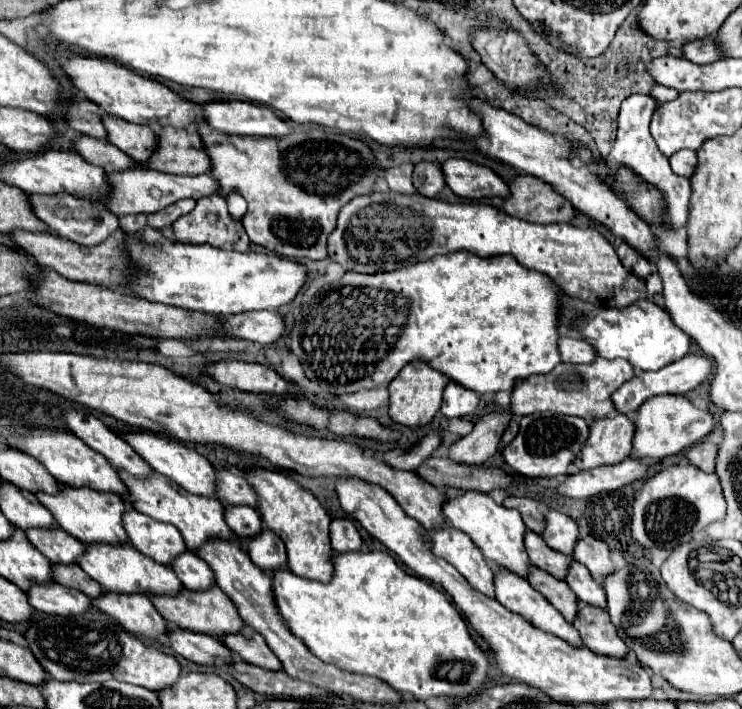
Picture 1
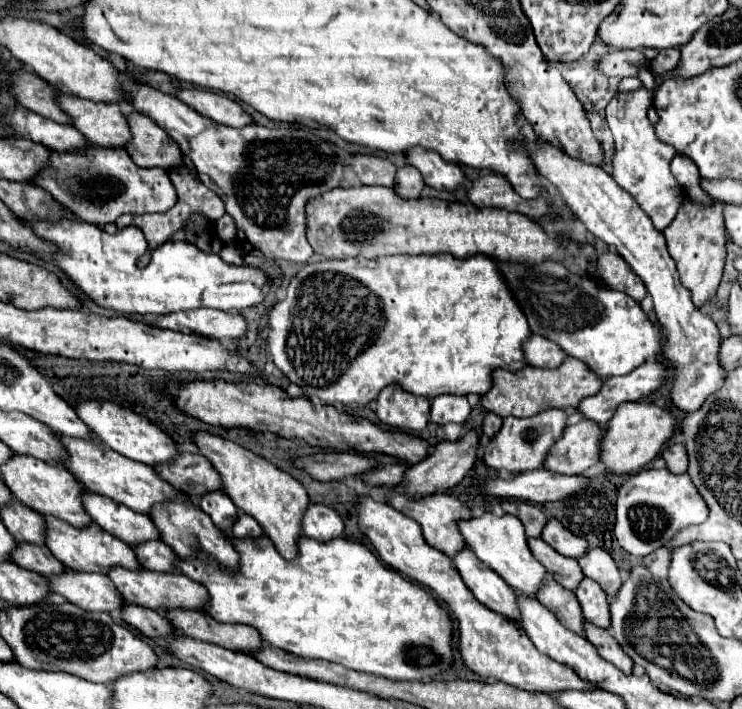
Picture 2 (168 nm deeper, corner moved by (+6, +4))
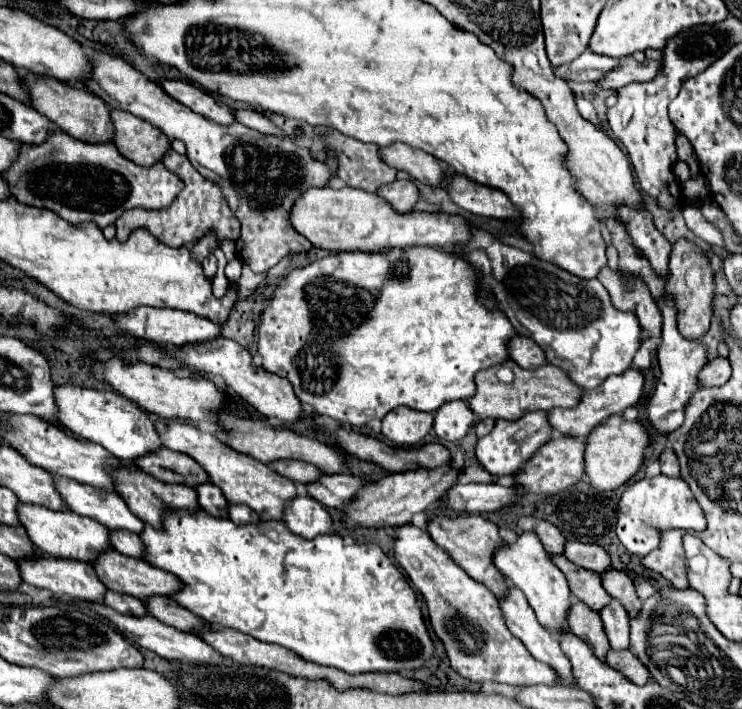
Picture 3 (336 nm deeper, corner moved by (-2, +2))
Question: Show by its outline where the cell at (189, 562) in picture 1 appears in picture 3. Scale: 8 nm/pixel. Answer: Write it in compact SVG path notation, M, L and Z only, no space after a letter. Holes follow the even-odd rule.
M110 532L110 544L114 544L114 548L126 556L142 558L144 554L144 544L134 532Z

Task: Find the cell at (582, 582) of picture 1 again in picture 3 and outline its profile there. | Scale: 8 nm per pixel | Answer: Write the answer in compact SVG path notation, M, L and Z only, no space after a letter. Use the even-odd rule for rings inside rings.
M612 600L602 612L602 622L604 622L604 630L608 634L608 640L612 644L614 650L626 650L630 648L630 620L628 620L628 612L626 608L622 608L622 604L618 604L618 600Z

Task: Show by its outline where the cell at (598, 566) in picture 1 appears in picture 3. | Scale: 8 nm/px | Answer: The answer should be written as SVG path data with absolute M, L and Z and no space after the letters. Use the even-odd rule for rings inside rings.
M610 568L602 576L602 584L604 584L604 590L612 598L616 598L616 600L622 602L622 606L628 610L630 618L636 618L638 616L638 612L642 610L642 602L636 596L636 588L634 588L632 580L624 572L618 572L618 570Z

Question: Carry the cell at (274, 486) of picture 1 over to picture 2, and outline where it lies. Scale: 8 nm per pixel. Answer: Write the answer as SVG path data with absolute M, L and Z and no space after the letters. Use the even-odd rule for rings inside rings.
M198 432L196 446L200 454L206 456L214 464L214 468L220 472L224 482L224 492L232 498L232 502L242 512L258 520L264 534L274 542L276 550L284 558L294 558L294 542L302 538L302 514L310 506L310 498L304 486L296 478L292 478L288 472L276 468L272 462L238 446L236 442L222 440L206 432Z

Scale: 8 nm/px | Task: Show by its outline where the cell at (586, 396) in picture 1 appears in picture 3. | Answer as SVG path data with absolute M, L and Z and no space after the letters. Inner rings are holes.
M512 360L504 362L504 366L512 366L514 372L514 382L504 384L496 378L496 368L488 368L482 370L474 376L476 382L476 394L468 400L470 410L480 416L480 418L502 418L502 420L518 420L524 416L524 412L532 412L532 410L550 410L550 408L574 408L578 404L580 398L580 388L566 378L566 374L552 366L552 364L544 364L542 368L536 370L524 370L518 364L514 364Z

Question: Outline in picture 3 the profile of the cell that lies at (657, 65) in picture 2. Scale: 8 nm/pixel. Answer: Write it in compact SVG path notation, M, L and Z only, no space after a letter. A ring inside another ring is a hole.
M626 56L620 58L618 68L614 68L602 80L598 80L598 86L604 90L618 90L632 82L648 82L660 72L660 66L662 66L660 60L636 62L632 56Z

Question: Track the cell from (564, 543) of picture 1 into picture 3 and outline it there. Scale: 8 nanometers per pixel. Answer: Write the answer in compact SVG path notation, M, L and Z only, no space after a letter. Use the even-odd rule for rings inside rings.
M566 542L566 552L564 556L574 562L580 568L592 570L596 574L604 574L610 570L610 556L604 548L598 544L584 544L584 542Z

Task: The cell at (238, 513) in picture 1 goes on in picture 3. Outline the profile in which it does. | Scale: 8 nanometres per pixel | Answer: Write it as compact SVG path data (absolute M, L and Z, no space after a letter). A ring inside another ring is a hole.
M204 482L202 486L196 486L196 496L200 508L204 508L208 514L216 518L228 518L228 502L218 486Z

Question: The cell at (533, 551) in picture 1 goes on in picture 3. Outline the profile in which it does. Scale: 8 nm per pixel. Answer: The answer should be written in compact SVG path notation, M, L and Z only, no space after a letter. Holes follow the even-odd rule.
M554 556L552 562L566 576L574 598L584 602L594 612L600 612L602 608L606 608L606 604L610 602L610 596L604 590L602 580L596 572L586 572L584 568L578 568L578 566L570 564L570 560L566 560L566 556Z

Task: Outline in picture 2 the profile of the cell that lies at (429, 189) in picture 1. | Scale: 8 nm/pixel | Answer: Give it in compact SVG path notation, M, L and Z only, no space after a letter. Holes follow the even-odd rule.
M406 164L404 168L400 168L396 172L396 184L394 190L402 196L402 198L418 198L420 192L424 188L422 182L422 174L418 170L414 170L414 166Z

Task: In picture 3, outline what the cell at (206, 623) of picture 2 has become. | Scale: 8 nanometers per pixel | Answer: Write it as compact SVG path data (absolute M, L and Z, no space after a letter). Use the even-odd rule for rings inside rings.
M166 596L146 598L146 610L148 610L150 616L154 616L160 622L164 622L168 626L174 626L174 628L178 628L182 632L190 632L192 628L208 626L204 620L200 620L198 616L194 616L192 612L178 606L174 600L170 600Z

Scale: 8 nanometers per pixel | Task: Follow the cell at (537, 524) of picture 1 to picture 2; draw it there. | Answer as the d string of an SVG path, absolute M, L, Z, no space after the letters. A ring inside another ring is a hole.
M502 500L502 508L506 514L514 514L516 518L522 520L524 528L526 528L526 536L534 536L538 538L542 528L546 526L548 518L544 516L544 512L530 502L522 502L522 500Z

